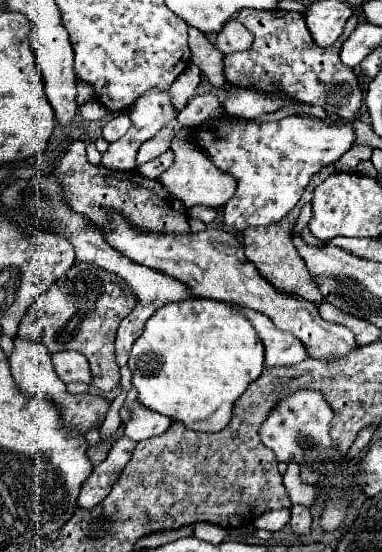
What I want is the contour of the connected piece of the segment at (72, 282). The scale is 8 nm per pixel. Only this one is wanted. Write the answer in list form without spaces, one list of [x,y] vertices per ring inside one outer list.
[[[74,262],[74,266],[54,282],[22,318],[18,336],[42,340],[50,354],[58,350],[78,350],[88,358],[94,386],[110,392],[120,384],[120,372],[114,354],[114,338],[118,324],[134,310],[134,292],[114,272],[102,270],[88,262]]]

